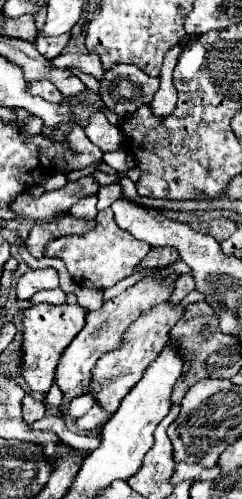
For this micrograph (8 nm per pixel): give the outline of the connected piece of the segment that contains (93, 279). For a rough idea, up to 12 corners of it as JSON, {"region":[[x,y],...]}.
{"region":[[110,208],[96,228],[62,236],[60,258],[78,286],[106,290],[130,276],[150,246],[116,226]]}

